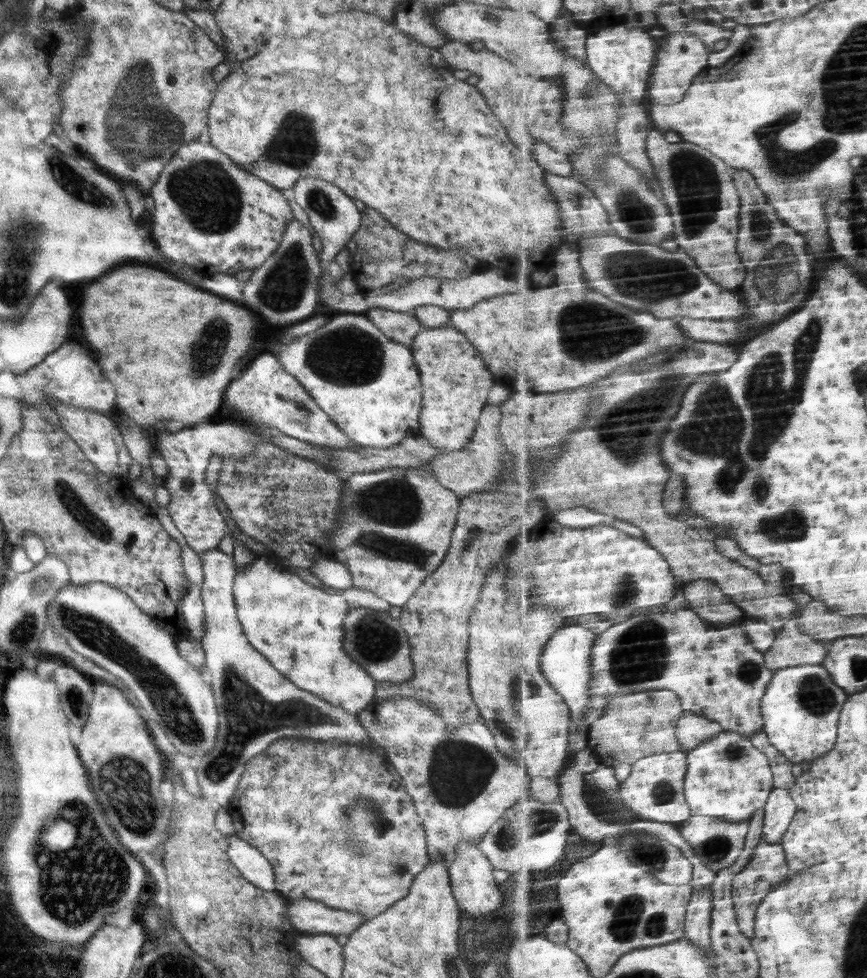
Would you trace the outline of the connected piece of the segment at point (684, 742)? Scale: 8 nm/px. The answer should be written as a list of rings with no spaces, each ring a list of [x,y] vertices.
[[[684,711],[676,736],[680,740],[680,747],[684,753],[692,753],[696,748],[702,747],[706,741],[722,734],[724,727],[718,721],[707,716],[700,716],[698,713]]]

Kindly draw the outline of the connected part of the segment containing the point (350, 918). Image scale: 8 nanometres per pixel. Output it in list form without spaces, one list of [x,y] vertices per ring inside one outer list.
[[[308,898],[285,900],[288,919],[302,934],[352,934],[365,921],[360,912],[336,910]]]

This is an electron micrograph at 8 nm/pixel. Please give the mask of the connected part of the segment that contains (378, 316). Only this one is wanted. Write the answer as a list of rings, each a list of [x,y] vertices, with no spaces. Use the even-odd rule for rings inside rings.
[[[370,308],[364,315],[390,340],[408,347],[423,327],[422,323],[412,313]]]

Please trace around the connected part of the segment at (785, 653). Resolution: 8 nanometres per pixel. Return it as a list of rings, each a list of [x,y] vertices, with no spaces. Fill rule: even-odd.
[[[793,618],[784,631],[778,632],[774,647],[765,654],[768,668],[776,673],[784,668],[804,664],[823,664],[828,657],[830,645],[803,634],[799,621]]]

